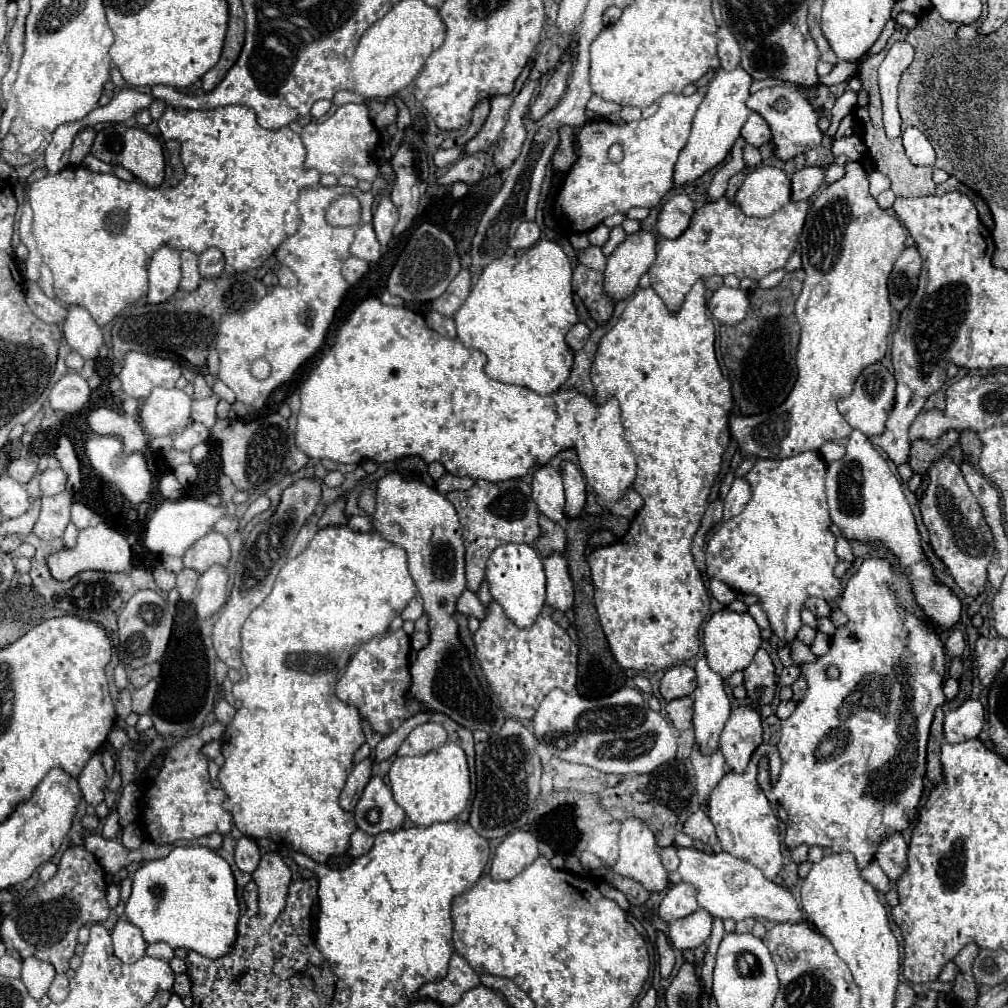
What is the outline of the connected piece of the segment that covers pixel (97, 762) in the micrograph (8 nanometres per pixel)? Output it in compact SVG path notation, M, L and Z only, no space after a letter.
M93 754L91 760L85 764L83 772L79 774L79 786L85 792L85 800L89 804L99 804L103 800L103 788L107 782L107 774L101 766L101 756Z

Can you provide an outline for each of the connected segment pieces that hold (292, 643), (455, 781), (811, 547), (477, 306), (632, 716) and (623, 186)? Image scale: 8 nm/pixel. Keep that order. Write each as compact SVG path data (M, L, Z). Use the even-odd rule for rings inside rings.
M327 526L327 528L318 529L318 531L315 538L305 545L295 538L289 554L287 554L287 560L285 560L279 576L275 580L273 592L267 596L267 600L261 606L257 606L249 614L247 622L243 624L241 660L243 660L243 666L247 670L247 678L233 686L233 696L235 696L235 700L241 702L241 708L237 710L235 718L227 724L223 738L221 738L221 750L225 756L225 764L219 772L219 784L227 796L227 800L223 802L223 808L233 816L235 826L245 836L254 839L269 838L277 844L283 844L287 848L293 848L293 850L299 850L299 852L311 856L315 862L325 862L329 856L343 854L349 848L349 836L357 828L353 814L341 810L337 800L339 800L339 794L341 794L345 782L347 782L347 776L353 770L353 754L365 742L365 734L361 728L361 714L359 714L357 706L341 702L335 694L335 684L339 682L341 674L345 674L345 666L347 666L349 658L353 658L353 654L365 642L369 642L369 638L389 630L391 620L395 616L399 616L399 612L409 604L411 598L417 596L417 586L415 586L413 578L409 576L405 550L401 550L399 546L393 546L391 542L385 542L377 532L353 532L349 526Z
M447 742L437 750L413 758L407 756L407 750L403 750L402 743L389 770L389 784L395 802L417 826L431 826L433 822L455 820L457 814L461 814L467 806L471 794L465 752L455 742Z
M803 452L785 460L757 460L745 476L751 484L753 496L745 510L721 524L705 548L707 576L729 584L735 592L749 592L759 598L761 608L769 616L770 628L787 642L795 640L797 630L803 626L799 610L805 598L819 596L827 602L839 598L841 580L833 576L837 564L835 536L829 532L829 510L825 500L825 462L819 452Z
M541 240L525 252L515 256L501 256L483 268L469 298L455 314L457 338L487 356L485 374L493 380L525 386L537 394L551 394L561 388L569 378L573 354L565 344L565 334L577 324L577 310L573 304L571 288L571 262L560 245L551 240Z
M621 688L599 700L551 690L541 702L533 724L537 740L545 744L553 756L565 762L585 764L607 774L647 774L673 760L677 754L673 726L665 716L647 706L637 688Z
M695 92L693 96L665 94L659 100L659 110L645 120L627 122L627 124L613 124L609 120L589 120L577 134L581 154L579 154L577 162L571 166L571 170L564 176L561 190L554 203L553 214L565 214L569 220L569 228L573 232L587 232L587 230L595 228L597 224L601 224L605 216L611 216L617 212L625 214L633 206L655 208L673 186L673 166L677 162L679 150L685 146L685 142L689 138L691 122L693 122L693 116L701 102L703 102L703 96L699 92ZM613 144L619 144L623 148L621 162L613 162L609 158L609 148Z

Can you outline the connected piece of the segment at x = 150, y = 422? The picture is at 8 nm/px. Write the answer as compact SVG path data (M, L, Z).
M153 388L141 402L139 418L149 436L175 436L191 416L191 398L177 388Z

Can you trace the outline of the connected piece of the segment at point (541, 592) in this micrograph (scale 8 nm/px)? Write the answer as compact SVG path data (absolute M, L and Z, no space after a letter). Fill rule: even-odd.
M503 544L487 560L485 577L491 596L503 606L507 618L519 626L529 628L545 604L545 572L543 562L529 544Z

